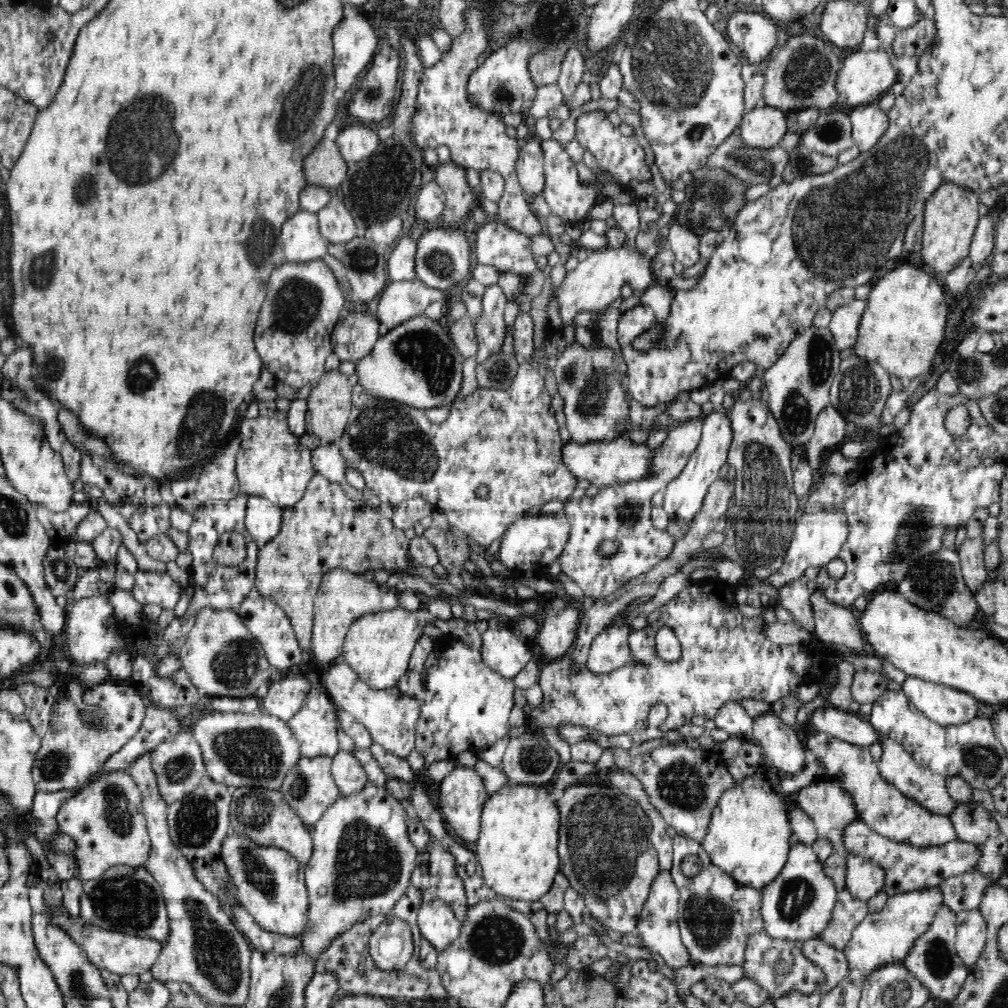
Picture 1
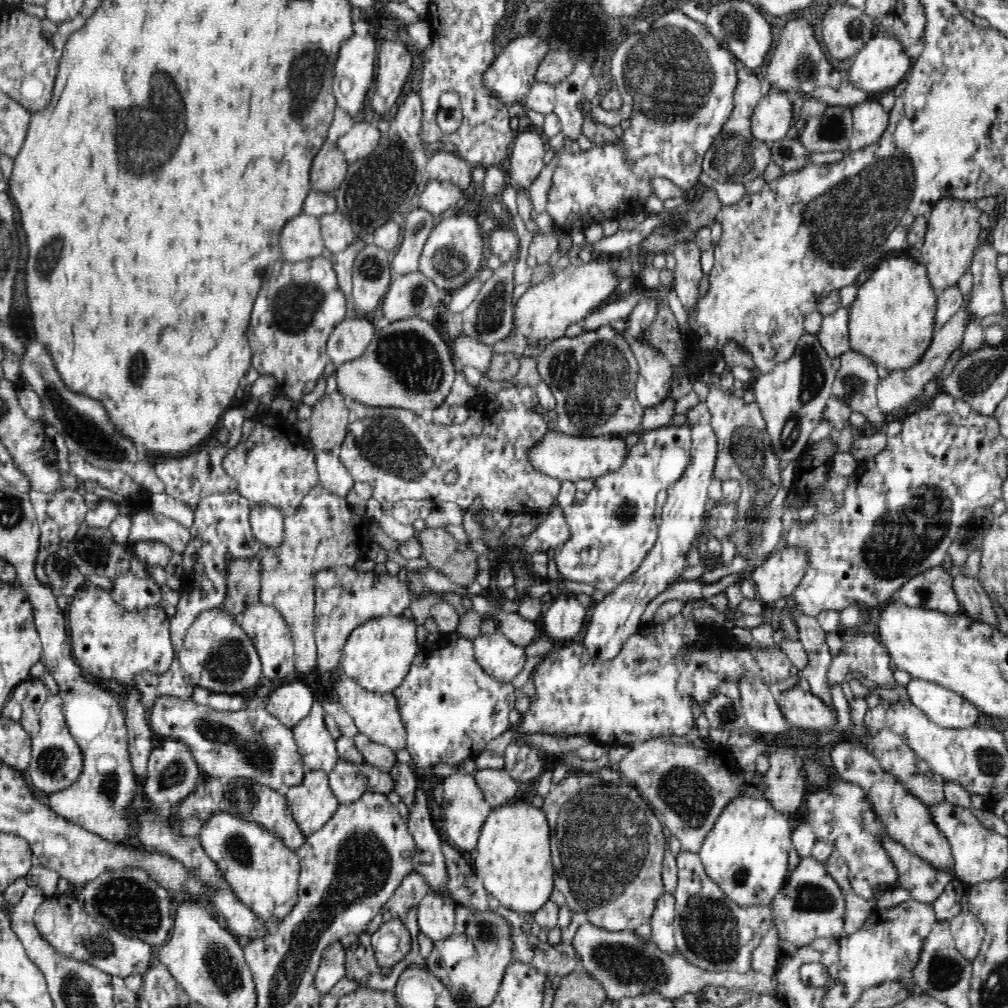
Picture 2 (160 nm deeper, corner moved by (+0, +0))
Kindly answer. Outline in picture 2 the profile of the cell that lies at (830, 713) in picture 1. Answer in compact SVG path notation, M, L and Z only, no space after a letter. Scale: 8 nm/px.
M799 686L784 690L777 703L791 727L820 730L825 733L836 724L835 709L826 706L817 696Z

